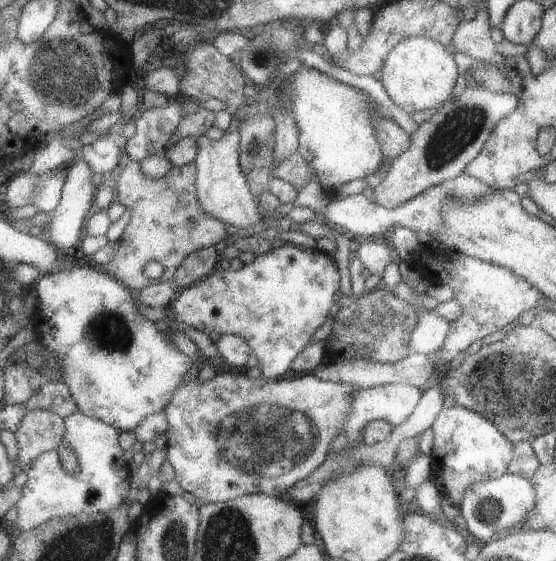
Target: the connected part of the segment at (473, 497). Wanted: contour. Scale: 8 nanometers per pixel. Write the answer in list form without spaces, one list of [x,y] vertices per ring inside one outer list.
[[[509,471],[499,478],[475,483],[465,492],[460,504],[460,512],[468,525],[466,533],[475,543],[489,543],[495,535],[511,527],[519,527],[531,510],[533,501],[534,492],[529,479]]]

